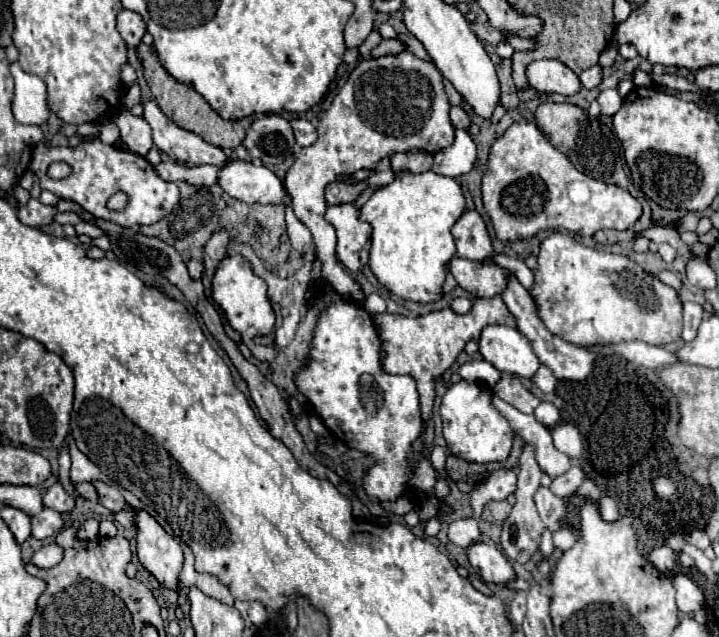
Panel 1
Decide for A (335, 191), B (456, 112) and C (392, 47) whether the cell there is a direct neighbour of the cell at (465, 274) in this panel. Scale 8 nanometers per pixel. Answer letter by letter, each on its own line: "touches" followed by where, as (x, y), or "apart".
A: apart
B: apart
C: apart

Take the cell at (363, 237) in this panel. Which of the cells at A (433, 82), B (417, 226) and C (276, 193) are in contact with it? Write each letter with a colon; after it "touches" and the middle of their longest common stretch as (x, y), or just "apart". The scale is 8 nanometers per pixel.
A: touches (336, 243)
B: touches (371, 234)
C: apart

